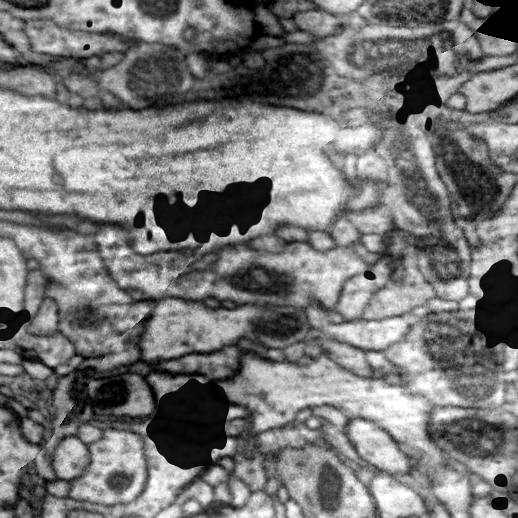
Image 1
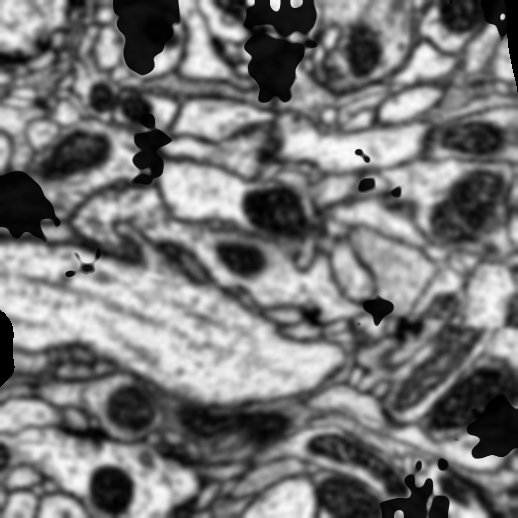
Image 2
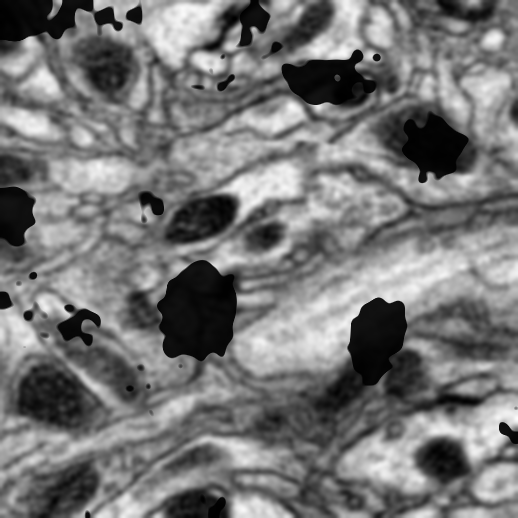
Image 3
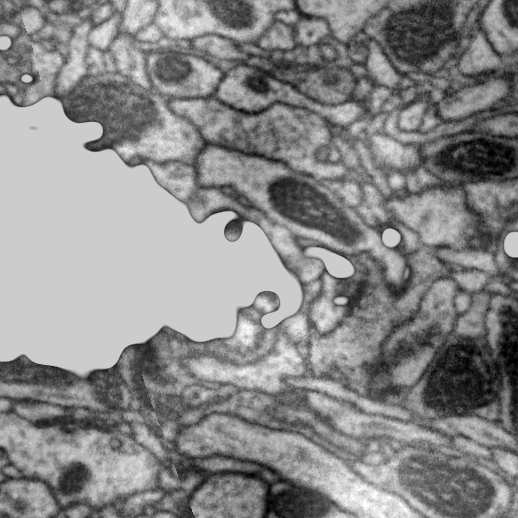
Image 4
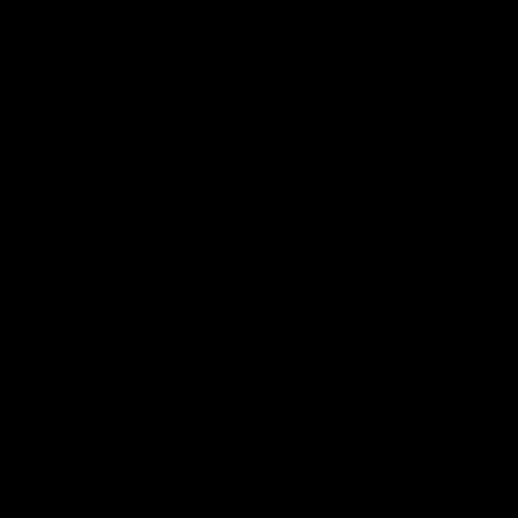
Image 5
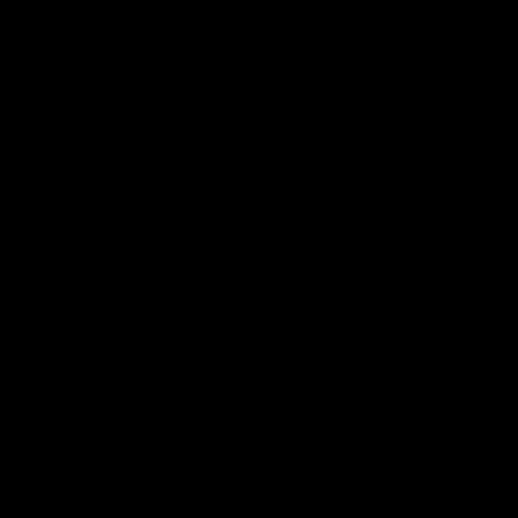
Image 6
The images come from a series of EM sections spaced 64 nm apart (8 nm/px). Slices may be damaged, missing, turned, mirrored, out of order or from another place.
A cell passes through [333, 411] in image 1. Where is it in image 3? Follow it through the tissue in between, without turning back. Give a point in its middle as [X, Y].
[81, 138]

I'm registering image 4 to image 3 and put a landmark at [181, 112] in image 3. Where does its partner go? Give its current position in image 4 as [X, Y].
[340, 83]

